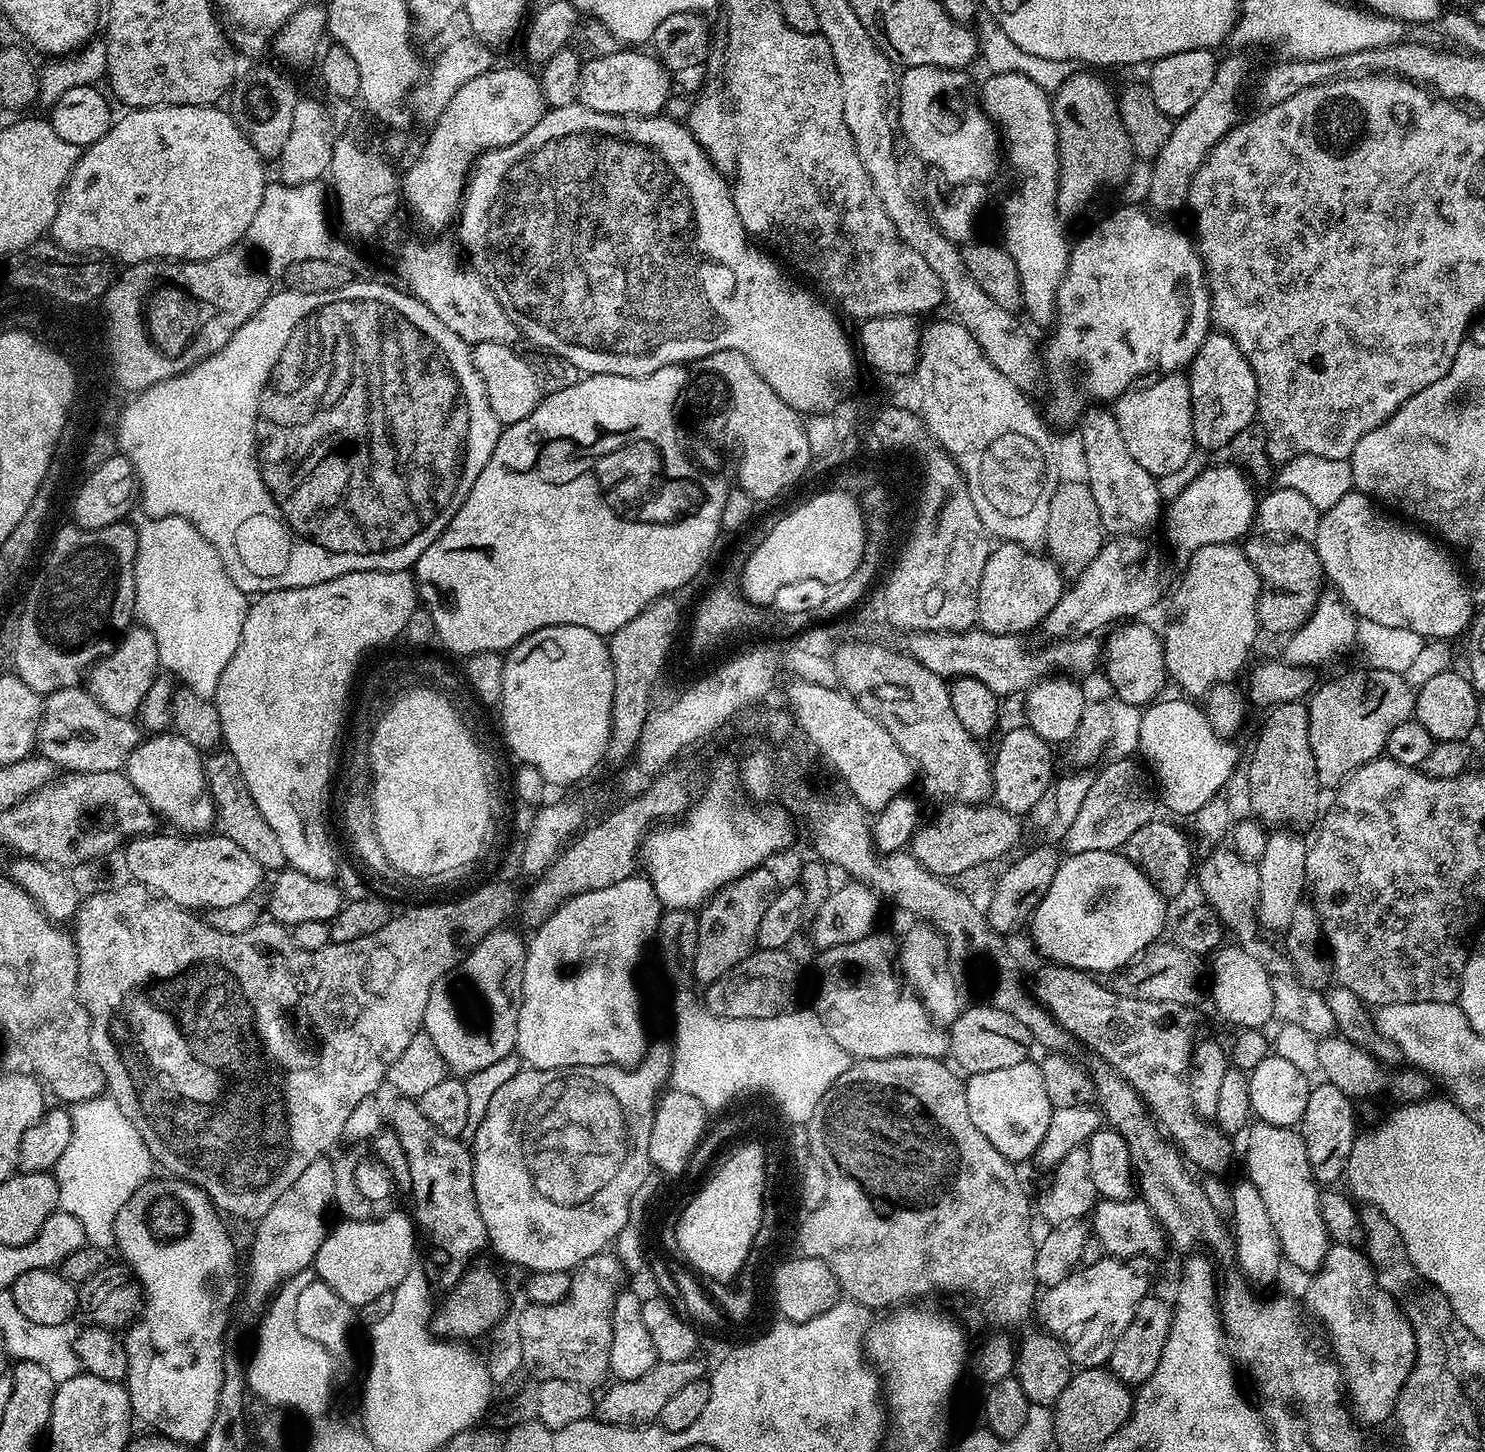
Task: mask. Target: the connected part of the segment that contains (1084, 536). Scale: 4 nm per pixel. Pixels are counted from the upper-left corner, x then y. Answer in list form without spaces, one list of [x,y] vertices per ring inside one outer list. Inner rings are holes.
[[[1061,479],[1054,490],[1054,498],[1050,498],[1050,518],[1046,518],[1046,534],[1043,543],[1048,544],[1047,555],[1056,563],[1065,577],[1075,578],[1098,558],[1106,543],[1106,530],[1098,514],[1098,502],[1094,502],[1094,494],[1090,494],[1087,483],[1083,479]]]

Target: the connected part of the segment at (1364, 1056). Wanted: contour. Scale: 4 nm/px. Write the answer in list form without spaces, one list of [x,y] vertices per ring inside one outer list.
[[[1336,1034],[1320,1040],[1318,1046],[1318,1062],[1323,1079],[1329,1084],[1338,1086],[1342,1094],[1346,1094],[1353,1102],[1368,1100],[1371,1096],[1388,1095],[1390,1099],[1396,1100],[1397,1105],[1417,1104],[1422,1100],[1429,1099],[1433,1081],[1419,1068],[1403,1066],[1397,1072],[1391,1072],[1391,1067],[1385,1066],[1377,1060],[1371,1052],[1365,1048],[1358,1047],[1354,1042],[1350,1042],[1345,1036]]]

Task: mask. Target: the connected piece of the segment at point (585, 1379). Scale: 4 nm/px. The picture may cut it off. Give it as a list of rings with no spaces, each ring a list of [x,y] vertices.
[[[602,1251],[583,1260],[571,1275],[568,1296],[564,1300],[557,1304],[529,1303],[523,1311],[521,1321],[518,1322],[521,1330],[522,1368],[525,1373],[528,1371],[530,1375],[536,1376],[537,1381],[561,1380],[592,1390],[595,1384],[603,1385],[610,1376],[608,1363],[612,1341],[612,1311],[618,1291],[616,1279],[622,1276],[622,1267],[615,1255]]]

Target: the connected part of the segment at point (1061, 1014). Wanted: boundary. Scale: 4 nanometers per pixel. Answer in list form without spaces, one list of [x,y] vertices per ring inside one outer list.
[[[1051,962],[1045,963],[1043,966],[1045,968],[1038,969],[1036,977],[1033,978],[1032,984],[1030,983],[1030,992],[1036,1003],[1043,1005],[1073,1038],[1077,1041],[1084,1040],[1085,1046],[1093,1048],[1093,1050],[1100,1055],[1099,1059],[1103,1061],[1103,1063],[1110,1065],[1123,1080],[1130,1082],[1130,1086],[1139,1094],[1141,1100],[1147,1107],[1147,1111],[1154,1117],[1156,1124],[1163,1129],[1167,1139],[1179,1149],[1185,1161],[1187,1161],[1193,1169],[1201,1168],[1204,1174],[1224,1174],[1224,1171],[1228,1168],[1228,1163],[1232,1160],[1233,1137],[1219,1128],[1211,1119],[1200,1116],[1198,1110],[1194,1110],[1194,1102],[1190,1099],[1188,1063],[1192,1057],[1192,1045],[1198,1036],[1198,1033],[1196,1033],[1196,1020],[1192,1017],[1193,1009],[1187,1004],[1179,1004],[1178,1002],[1150,1002],[1149,1000],[1139,1000],[1138,998],[1126,998],[1122,994],[1113,992],[1111,987],[1104,985],[1103,988],[1102,985],[1095,984],[1095,982],[1092,981],[1095,979],[1087,972],[1081,972],[1074,968],[1065,968],[1063,964],[1053,964]]]

